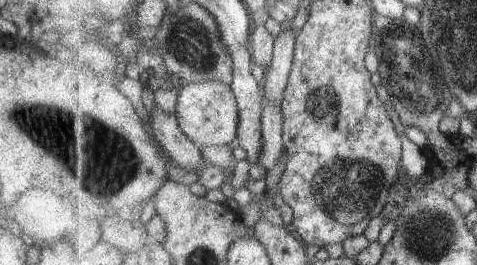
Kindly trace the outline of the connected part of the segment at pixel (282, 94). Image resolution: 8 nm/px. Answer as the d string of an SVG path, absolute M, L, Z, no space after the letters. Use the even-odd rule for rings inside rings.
M301 29L285 31L276 39L274 60L271 69L267 71L268 80L265 85L265 96L271 102L284 103L294 68L299 33Z

